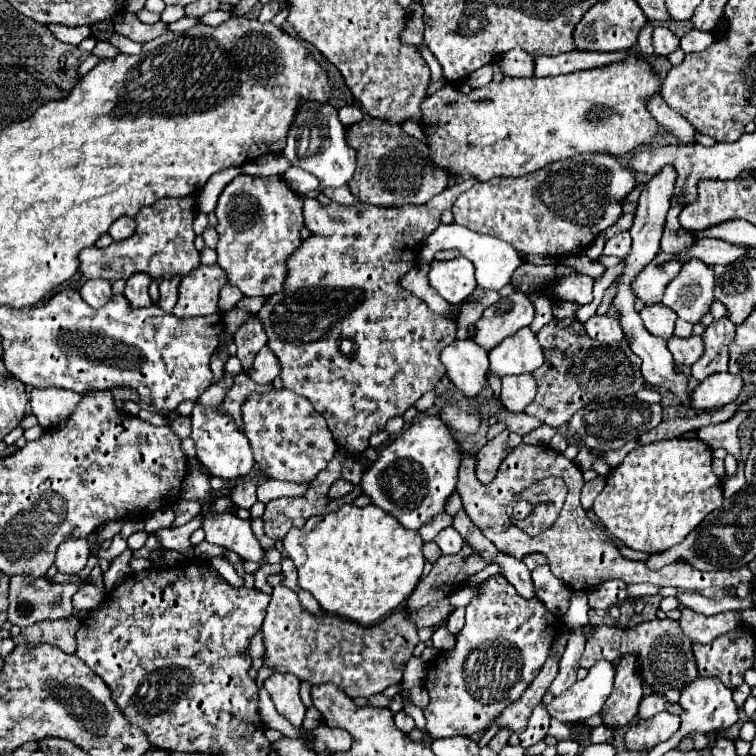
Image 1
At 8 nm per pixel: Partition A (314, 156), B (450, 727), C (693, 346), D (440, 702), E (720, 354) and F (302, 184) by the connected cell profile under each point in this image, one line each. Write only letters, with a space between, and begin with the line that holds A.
A
B D
C
E
F

